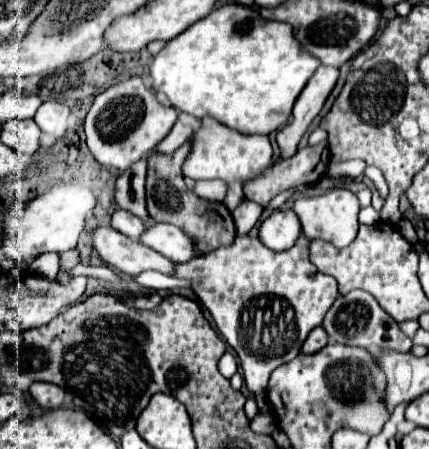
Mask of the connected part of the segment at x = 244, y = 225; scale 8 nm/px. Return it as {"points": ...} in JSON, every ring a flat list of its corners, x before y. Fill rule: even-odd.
{"points":[[243,200,237,210,233,210,233,222,235,222,235,228,237,228,237,234,239,236,245,236,253,226,255,222,259,220,263,208,255,202,249,202,249,200]]}

